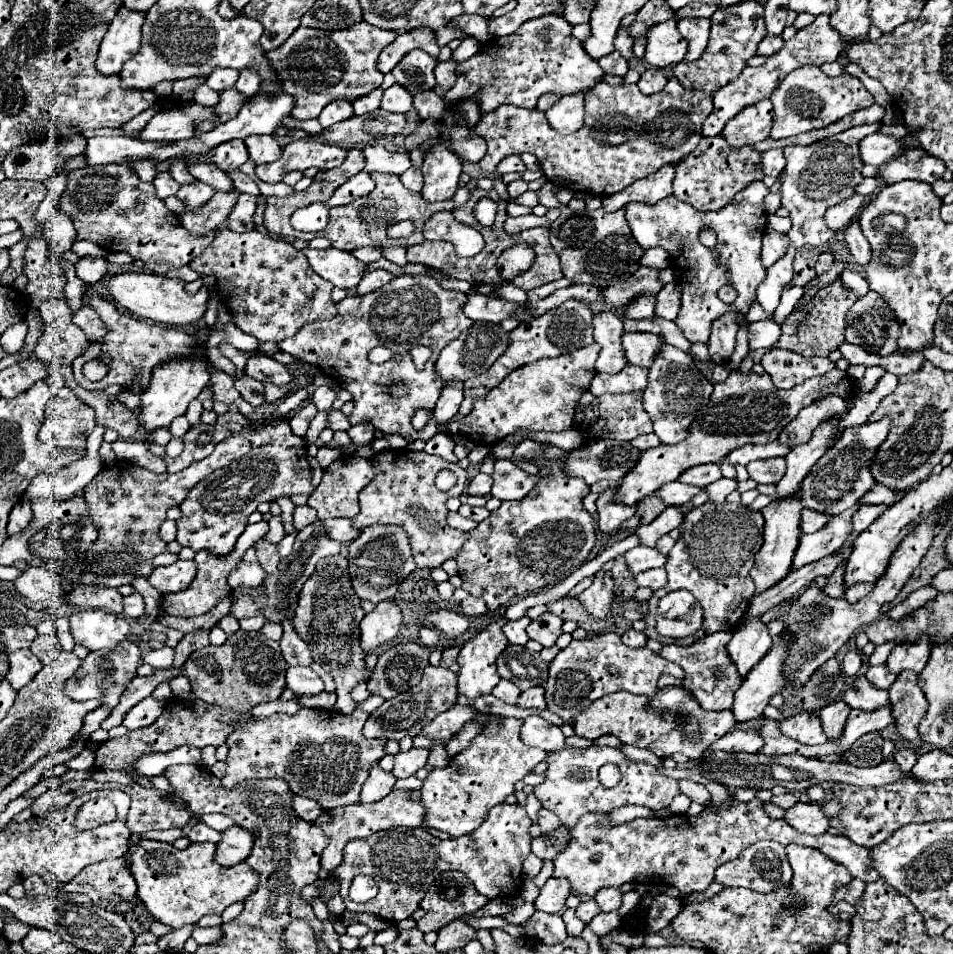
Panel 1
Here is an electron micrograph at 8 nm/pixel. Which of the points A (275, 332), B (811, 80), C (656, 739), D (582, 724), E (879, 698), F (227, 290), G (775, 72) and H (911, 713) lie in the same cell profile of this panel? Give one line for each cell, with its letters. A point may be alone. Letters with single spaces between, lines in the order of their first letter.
A F
B
C D
E
G
H

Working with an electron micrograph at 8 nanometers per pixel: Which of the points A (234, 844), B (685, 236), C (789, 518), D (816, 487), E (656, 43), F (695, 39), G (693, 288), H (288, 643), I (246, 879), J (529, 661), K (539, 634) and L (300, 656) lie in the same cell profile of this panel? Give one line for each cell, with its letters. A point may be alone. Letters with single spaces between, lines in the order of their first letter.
A
B G
C
D
E
F
H L
I
J
K

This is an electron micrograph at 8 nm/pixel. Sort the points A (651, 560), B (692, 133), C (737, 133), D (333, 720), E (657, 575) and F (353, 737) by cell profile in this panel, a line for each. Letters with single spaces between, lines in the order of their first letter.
A
B
C
D F
E

